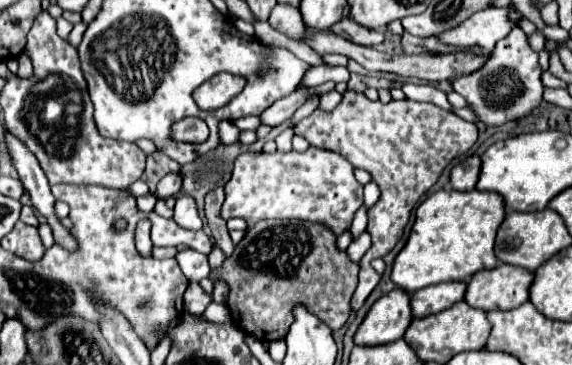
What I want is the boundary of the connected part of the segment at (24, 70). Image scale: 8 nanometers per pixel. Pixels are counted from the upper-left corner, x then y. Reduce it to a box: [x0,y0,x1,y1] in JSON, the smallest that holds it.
[17,53,33,79]

